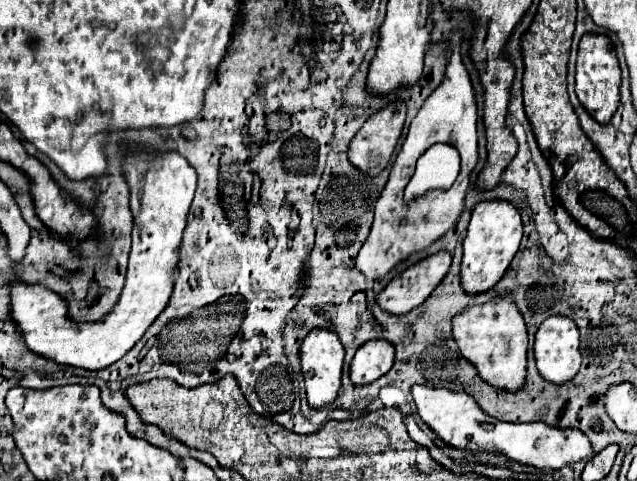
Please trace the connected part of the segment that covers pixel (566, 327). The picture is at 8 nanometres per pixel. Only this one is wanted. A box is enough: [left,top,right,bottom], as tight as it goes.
[535,316,581,384]

